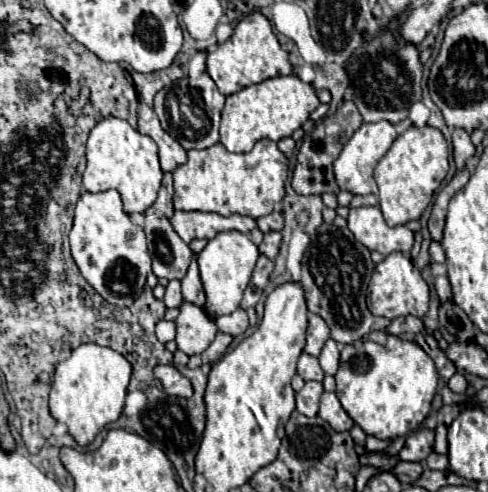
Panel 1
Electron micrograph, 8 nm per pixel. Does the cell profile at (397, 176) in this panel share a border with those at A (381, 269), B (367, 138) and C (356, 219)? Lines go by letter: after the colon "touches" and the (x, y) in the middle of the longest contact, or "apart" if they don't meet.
A: apart
B: touches (379, 160)
C: touches (385, 220)

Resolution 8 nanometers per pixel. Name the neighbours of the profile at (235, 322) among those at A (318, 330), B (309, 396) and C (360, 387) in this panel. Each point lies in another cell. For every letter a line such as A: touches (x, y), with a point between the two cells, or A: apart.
A: apart
B: apart
C: apart

